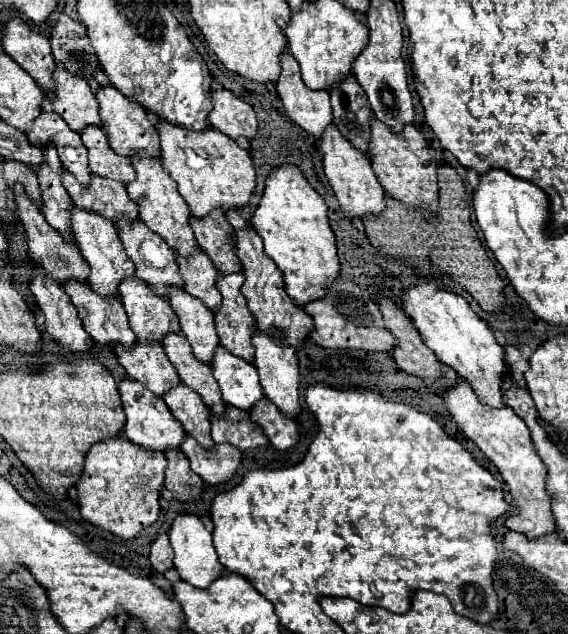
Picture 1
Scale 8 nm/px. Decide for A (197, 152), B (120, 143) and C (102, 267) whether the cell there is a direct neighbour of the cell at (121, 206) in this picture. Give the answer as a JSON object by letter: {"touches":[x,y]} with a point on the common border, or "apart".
{"A":"apart","B":"apart","C":{"touches":[94,211]}}

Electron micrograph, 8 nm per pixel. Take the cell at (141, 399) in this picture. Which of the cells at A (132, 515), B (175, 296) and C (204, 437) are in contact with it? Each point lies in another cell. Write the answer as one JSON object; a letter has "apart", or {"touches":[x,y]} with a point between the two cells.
{"A":{"touches":[141,444]},"B":"apart","C":{"touches":[173,415]}}

